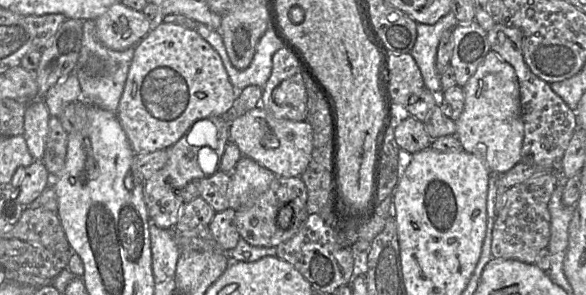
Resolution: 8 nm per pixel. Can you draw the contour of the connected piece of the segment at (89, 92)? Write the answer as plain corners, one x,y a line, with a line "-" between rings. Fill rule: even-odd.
88,19
84,21
82,48
78,60
78,69
76,71
76,75
79,78
80,86
82,89
81,100
108,111
116,112
125,87
129,68
134,56
135,47
136,45
124,51
116,51
107,48
99,41
97,37
95,20
-
91,55
96,55
105,61
106,72
104,74
91,75
84,69
84,64
87,58

